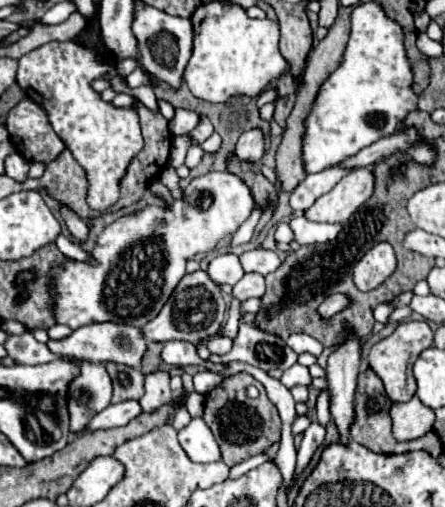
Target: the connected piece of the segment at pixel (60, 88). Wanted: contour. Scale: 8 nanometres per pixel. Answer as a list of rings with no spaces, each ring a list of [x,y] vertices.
[[[52,41],[18,59],[18,85],[46,111],[50,125],[86,171],[86,201],[96,211],[108,211],[120,199],[120,181],[134,155],[138,155],[144,147],[138,111],[134,111],[132,105],[114,107],[112,103],[102,101],[100,93],[92,89],[94,79],[114,75],[116,65],[112,59],[102,59],[94,49],[88,49],[76,41]]]

